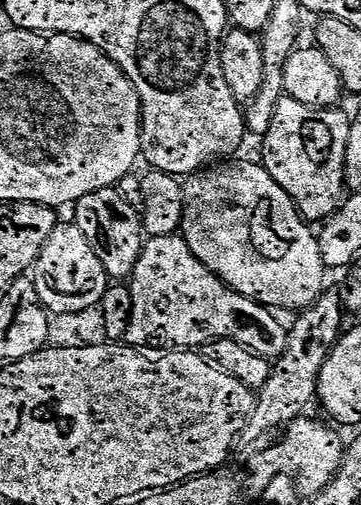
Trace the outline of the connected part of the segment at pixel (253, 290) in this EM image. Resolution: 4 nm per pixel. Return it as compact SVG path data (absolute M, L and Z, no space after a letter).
M244 162L241 166L216 169L189 177L192 179L183 187L182 237L188 241L190 252L194 252L196 259L206 264L206 268L210 268L210 272L218 275L230 289L237 290L247 298L253 298L273 311L288 309L300 312L311 306L325 293L326 267L320 251L320 239L300 214L295 200L279 186L263 164L256 163L255 166L252 162Z

